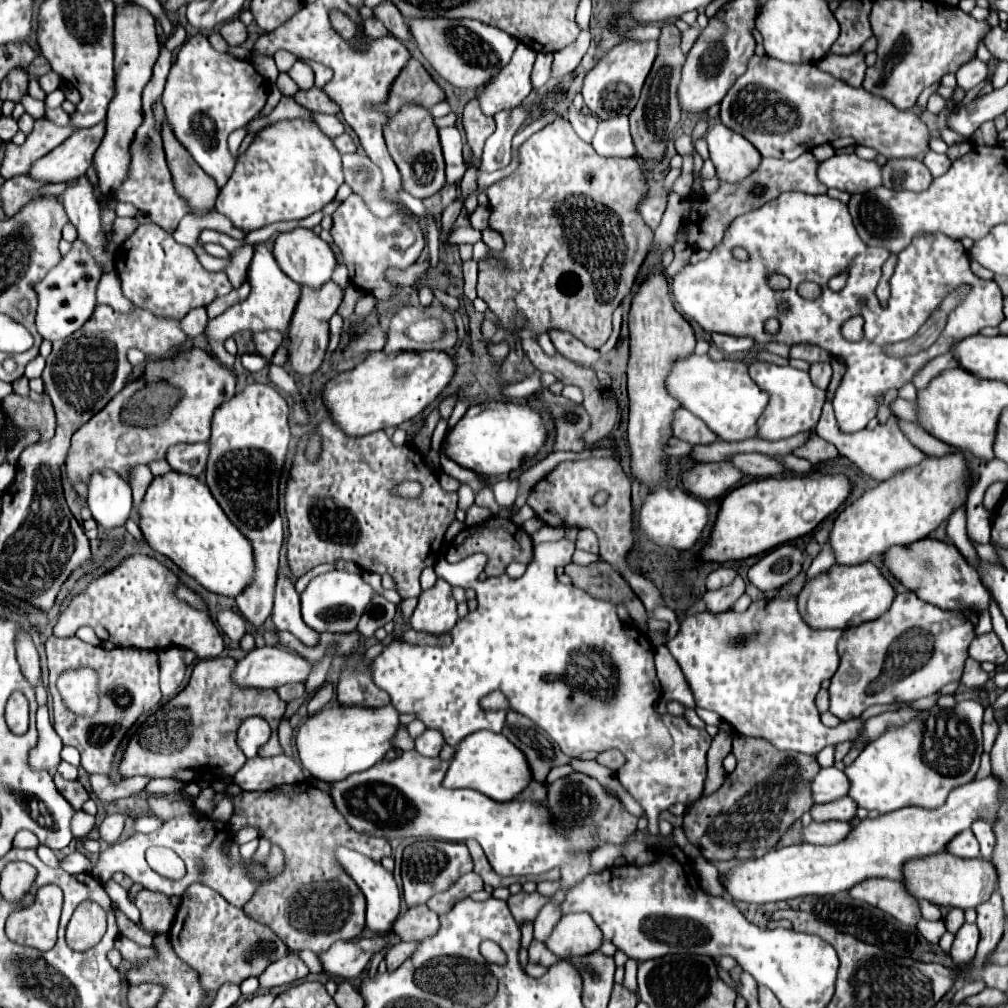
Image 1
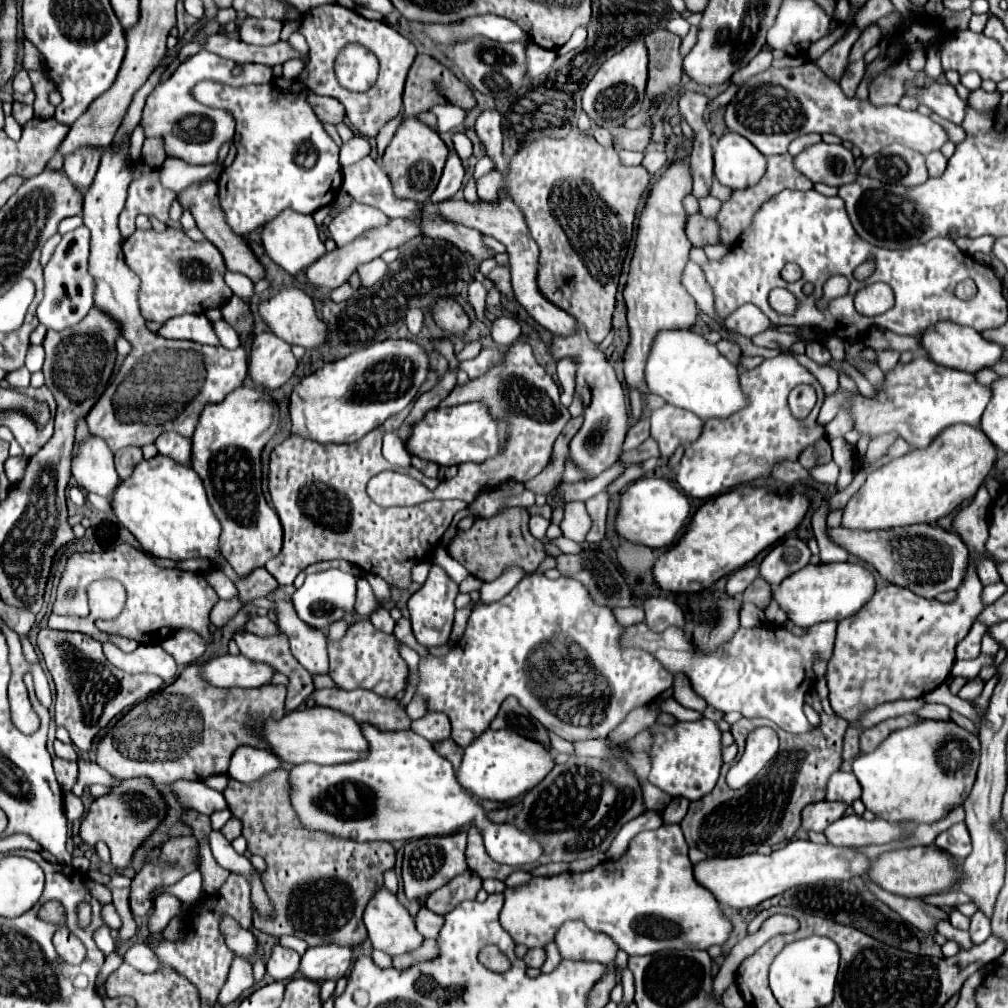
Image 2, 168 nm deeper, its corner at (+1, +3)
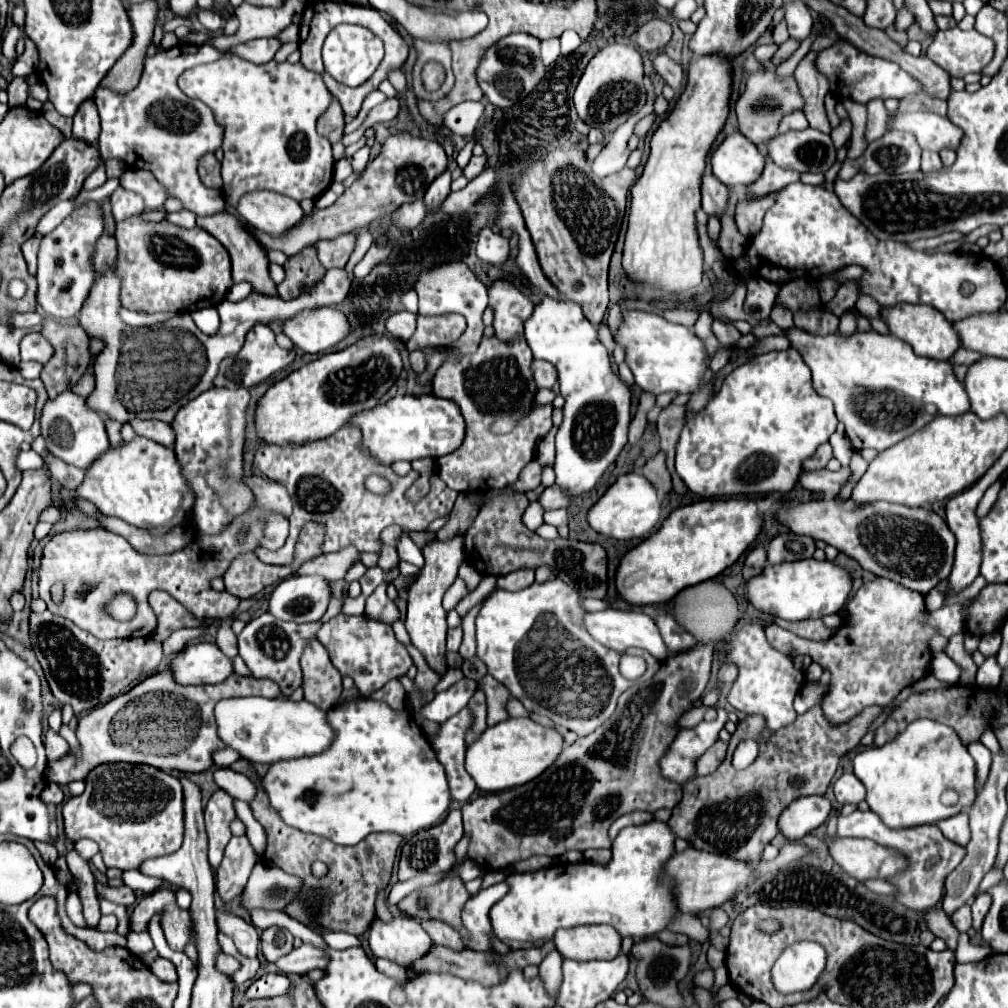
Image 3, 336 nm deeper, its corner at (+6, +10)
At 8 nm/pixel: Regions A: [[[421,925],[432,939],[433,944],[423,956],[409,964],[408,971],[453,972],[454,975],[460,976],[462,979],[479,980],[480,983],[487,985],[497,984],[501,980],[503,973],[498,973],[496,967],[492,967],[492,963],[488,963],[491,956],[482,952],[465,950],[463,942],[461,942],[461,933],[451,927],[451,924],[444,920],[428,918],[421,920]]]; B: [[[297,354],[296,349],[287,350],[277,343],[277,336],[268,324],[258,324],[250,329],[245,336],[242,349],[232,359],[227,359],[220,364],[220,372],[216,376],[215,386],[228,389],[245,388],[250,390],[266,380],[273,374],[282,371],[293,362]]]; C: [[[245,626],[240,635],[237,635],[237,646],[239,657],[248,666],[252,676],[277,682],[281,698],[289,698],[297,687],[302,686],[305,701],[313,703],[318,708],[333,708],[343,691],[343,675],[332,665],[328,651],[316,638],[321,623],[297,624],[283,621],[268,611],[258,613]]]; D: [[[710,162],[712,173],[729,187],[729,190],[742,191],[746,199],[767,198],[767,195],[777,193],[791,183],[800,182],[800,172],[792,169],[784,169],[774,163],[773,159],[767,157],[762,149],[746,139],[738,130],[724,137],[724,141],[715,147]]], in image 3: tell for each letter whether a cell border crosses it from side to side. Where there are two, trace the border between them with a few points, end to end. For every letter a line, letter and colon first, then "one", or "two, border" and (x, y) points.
A: two, border (433, 944), (443, 944), (455, 950), (462, 948)
B: one
C: two, border (315, 636), (304, 645), (299, 656), (302, 685)
D: two, border (766, 155), (759, 177), (742, 189)

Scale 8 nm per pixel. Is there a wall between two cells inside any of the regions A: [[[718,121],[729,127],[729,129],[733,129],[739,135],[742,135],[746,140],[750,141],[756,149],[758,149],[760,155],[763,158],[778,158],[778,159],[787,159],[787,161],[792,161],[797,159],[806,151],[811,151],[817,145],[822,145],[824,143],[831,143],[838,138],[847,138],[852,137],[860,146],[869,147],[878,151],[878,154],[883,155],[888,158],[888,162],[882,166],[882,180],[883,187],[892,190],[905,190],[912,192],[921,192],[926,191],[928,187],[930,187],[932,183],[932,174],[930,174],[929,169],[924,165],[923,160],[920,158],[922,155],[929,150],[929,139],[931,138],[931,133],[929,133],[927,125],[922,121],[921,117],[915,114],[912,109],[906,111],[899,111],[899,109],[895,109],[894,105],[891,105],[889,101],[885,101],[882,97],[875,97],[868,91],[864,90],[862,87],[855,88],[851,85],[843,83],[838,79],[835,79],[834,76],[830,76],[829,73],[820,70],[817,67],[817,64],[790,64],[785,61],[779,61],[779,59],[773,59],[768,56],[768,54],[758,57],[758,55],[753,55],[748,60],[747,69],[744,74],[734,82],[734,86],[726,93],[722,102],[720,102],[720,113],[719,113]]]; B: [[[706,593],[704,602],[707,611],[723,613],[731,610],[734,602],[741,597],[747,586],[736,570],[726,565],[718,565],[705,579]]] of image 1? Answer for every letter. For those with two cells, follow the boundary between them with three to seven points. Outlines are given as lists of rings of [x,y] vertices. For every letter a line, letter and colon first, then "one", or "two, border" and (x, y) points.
A: two, border (919, 158), (891, 157), (888, 159)
B: two, border (737, 574), (728, 584), (706, 590)

